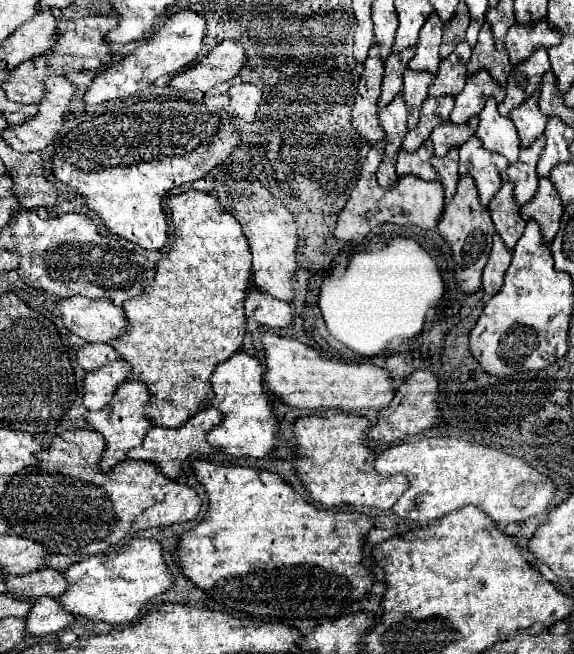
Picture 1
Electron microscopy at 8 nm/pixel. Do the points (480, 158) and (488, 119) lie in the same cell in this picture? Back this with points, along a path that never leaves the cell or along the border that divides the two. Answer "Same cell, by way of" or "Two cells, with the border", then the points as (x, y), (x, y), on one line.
Two cells, with the border (475, 135), (479, 138), (481, 146), (485, 150), (505, 156), (510, 165)

